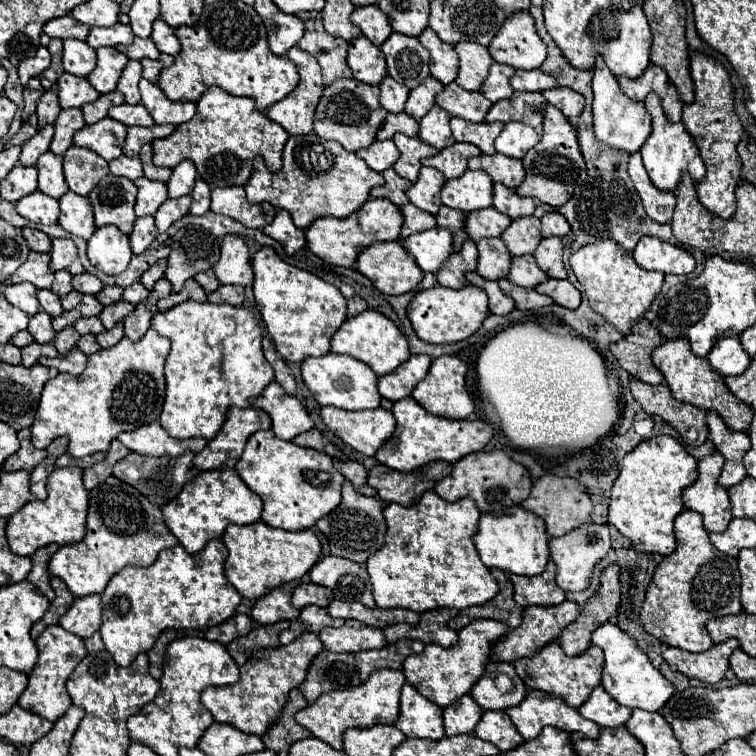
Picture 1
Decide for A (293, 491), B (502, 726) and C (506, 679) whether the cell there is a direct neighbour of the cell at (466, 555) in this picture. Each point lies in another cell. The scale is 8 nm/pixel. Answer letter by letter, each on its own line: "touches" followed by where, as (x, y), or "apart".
A: apart
B: apart
C: apart

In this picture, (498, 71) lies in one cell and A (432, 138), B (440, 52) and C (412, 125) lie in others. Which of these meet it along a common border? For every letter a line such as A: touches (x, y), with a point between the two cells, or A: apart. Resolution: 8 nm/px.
A: apart
B: apart
C: apart

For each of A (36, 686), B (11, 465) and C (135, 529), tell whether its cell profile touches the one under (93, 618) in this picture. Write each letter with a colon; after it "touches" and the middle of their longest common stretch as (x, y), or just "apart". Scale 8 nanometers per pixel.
A: touches (70, 631)
B: apart
C: touches (87, 595)

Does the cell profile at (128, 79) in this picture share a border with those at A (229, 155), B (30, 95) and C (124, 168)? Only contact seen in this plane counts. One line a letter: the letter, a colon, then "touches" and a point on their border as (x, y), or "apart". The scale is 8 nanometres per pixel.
A: apart
B: apart
C: apart

